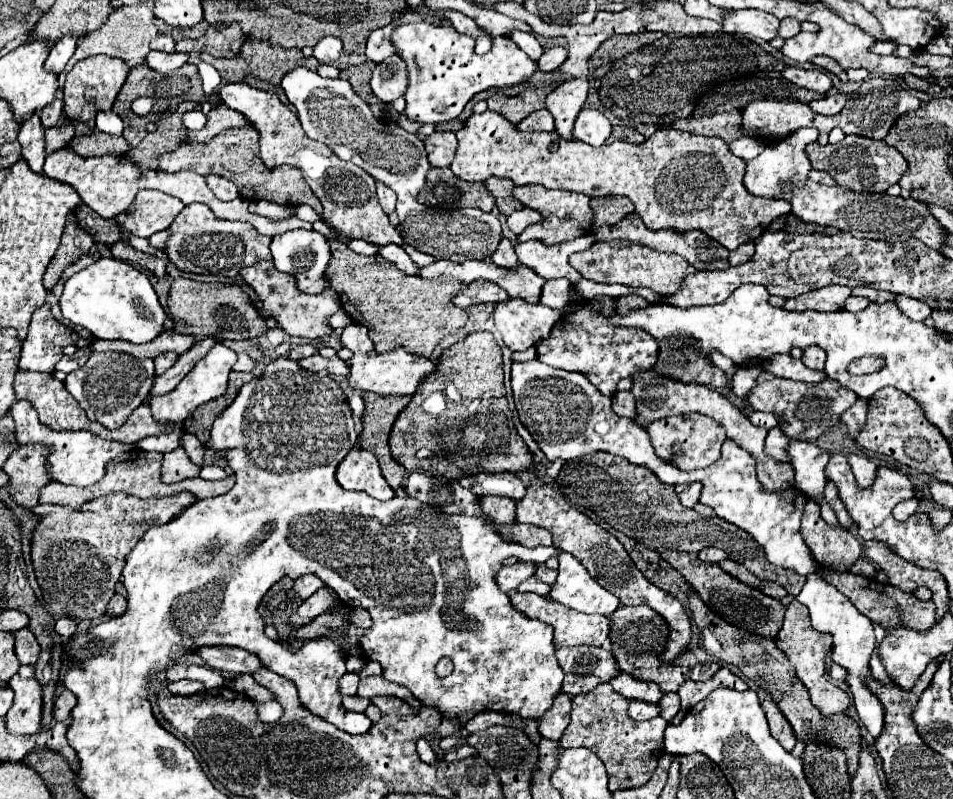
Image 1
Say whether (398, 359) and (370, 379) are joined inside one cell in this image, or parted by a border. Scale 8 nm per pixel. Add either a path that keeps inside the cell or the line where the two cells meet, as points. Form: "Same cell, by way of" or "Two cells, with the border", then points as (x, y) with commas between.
Same cell, by way of (395, 370)

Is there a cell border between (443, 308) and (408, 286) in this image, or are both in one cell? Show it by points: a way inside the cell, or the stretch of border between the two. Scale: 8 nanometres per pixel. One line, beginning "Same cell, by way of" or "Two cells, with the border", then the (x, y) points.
Same cell, by way of (437, 304)

